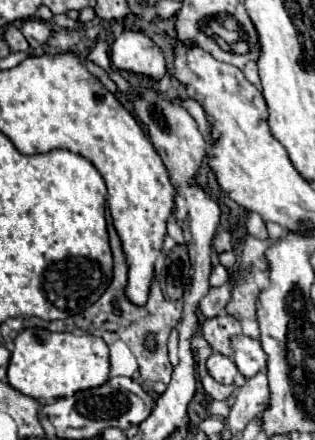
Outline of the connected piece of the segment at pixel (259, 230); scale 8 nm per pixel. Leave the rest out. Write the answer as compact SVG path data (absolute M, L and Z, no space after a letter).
M248 212L248 216L246 216L246 222L244 222L244 236L242 236L242 240L246 240L248 236L260 238L260 240L268 240L266 226L264 226L262 218L260 218L256 212Z

